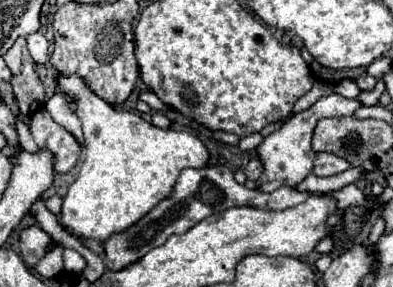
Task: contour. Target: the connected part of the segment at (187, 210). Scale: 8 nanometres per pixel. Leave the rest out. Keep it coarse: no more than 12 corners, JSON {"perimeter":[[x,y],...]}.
{"perimeter":[[186,168],[178,186],[104,242],[110,270],[234,206],[292,208],[312,192],[248,190],[230,168]]}

